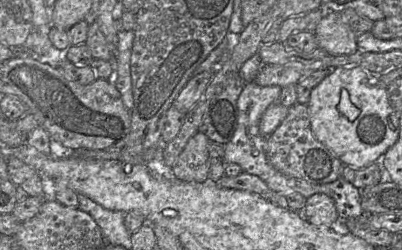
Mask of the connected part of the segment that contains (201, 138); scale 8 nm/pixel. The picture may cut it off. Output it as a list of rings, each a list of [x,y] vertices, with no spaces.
[[[197,132],[171,168],[175,179],[182,182],[206,182],[210,167],[208,146],[209,140],[205,134]]]

